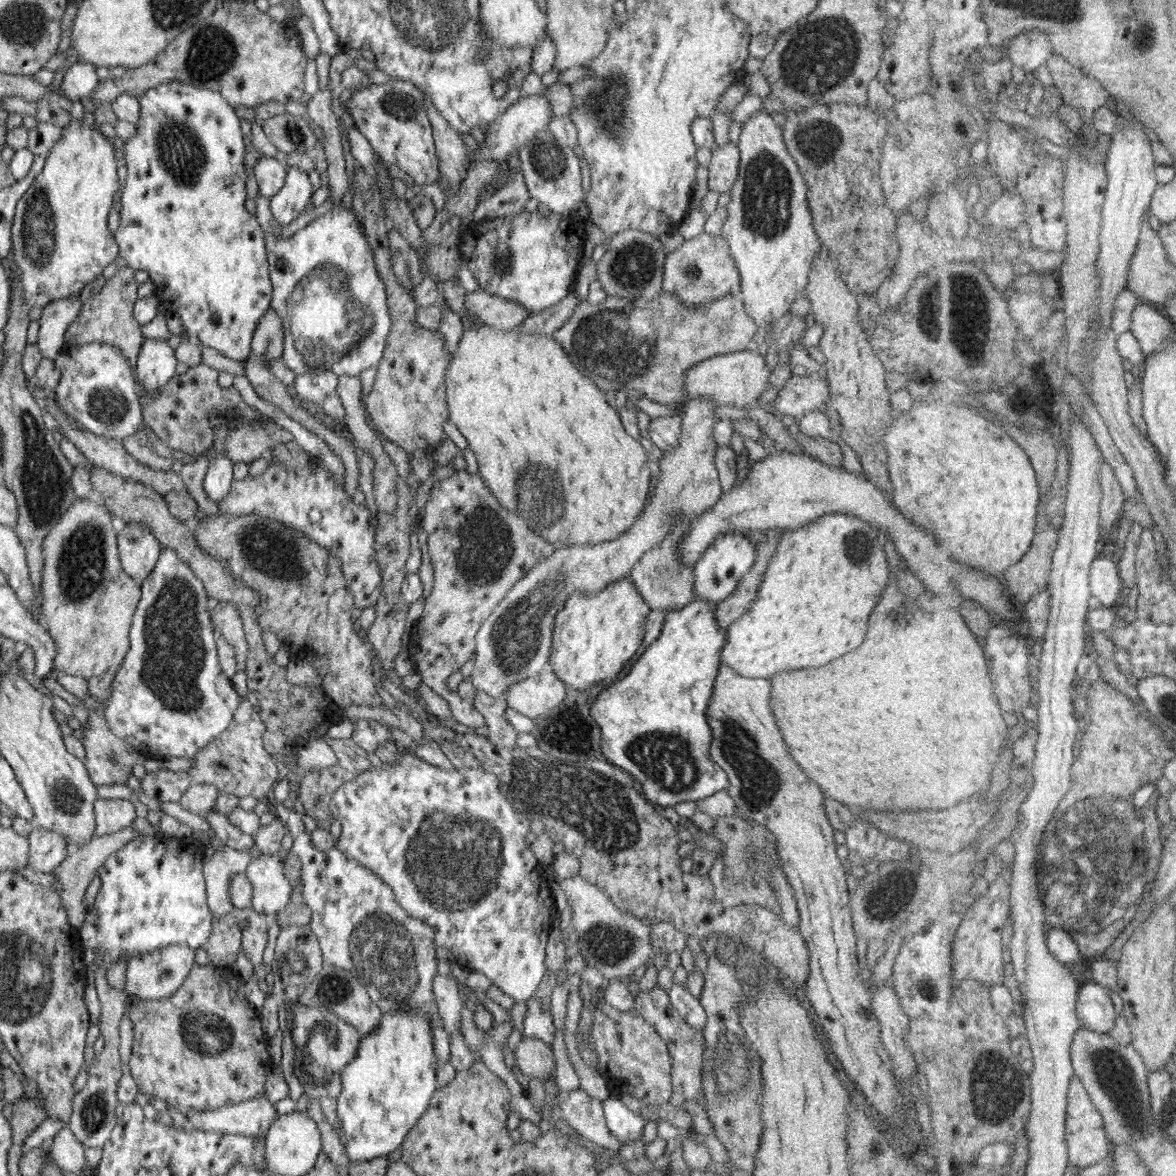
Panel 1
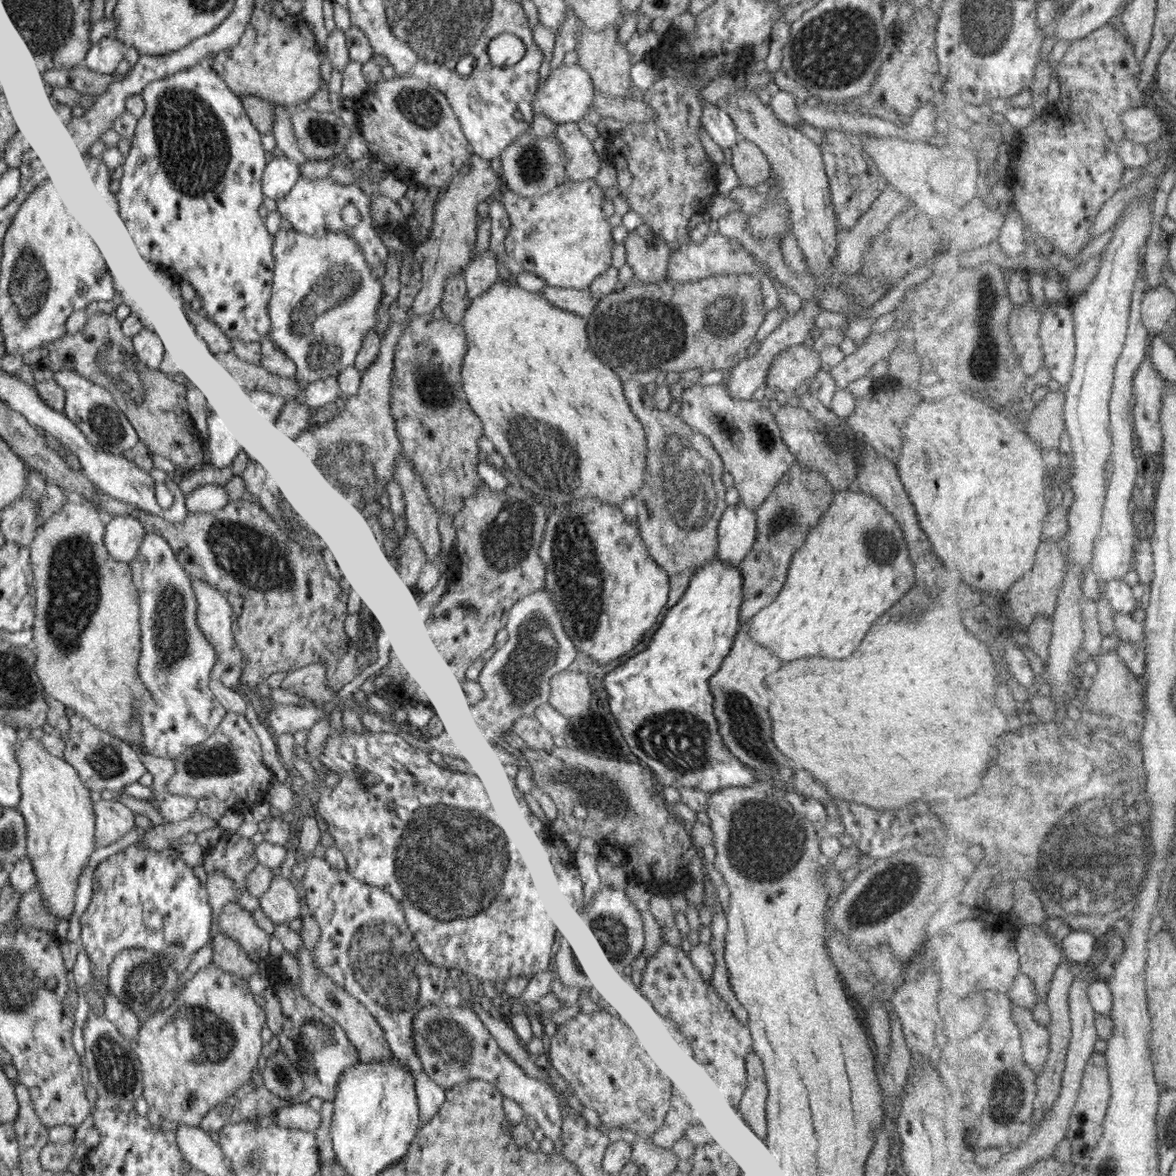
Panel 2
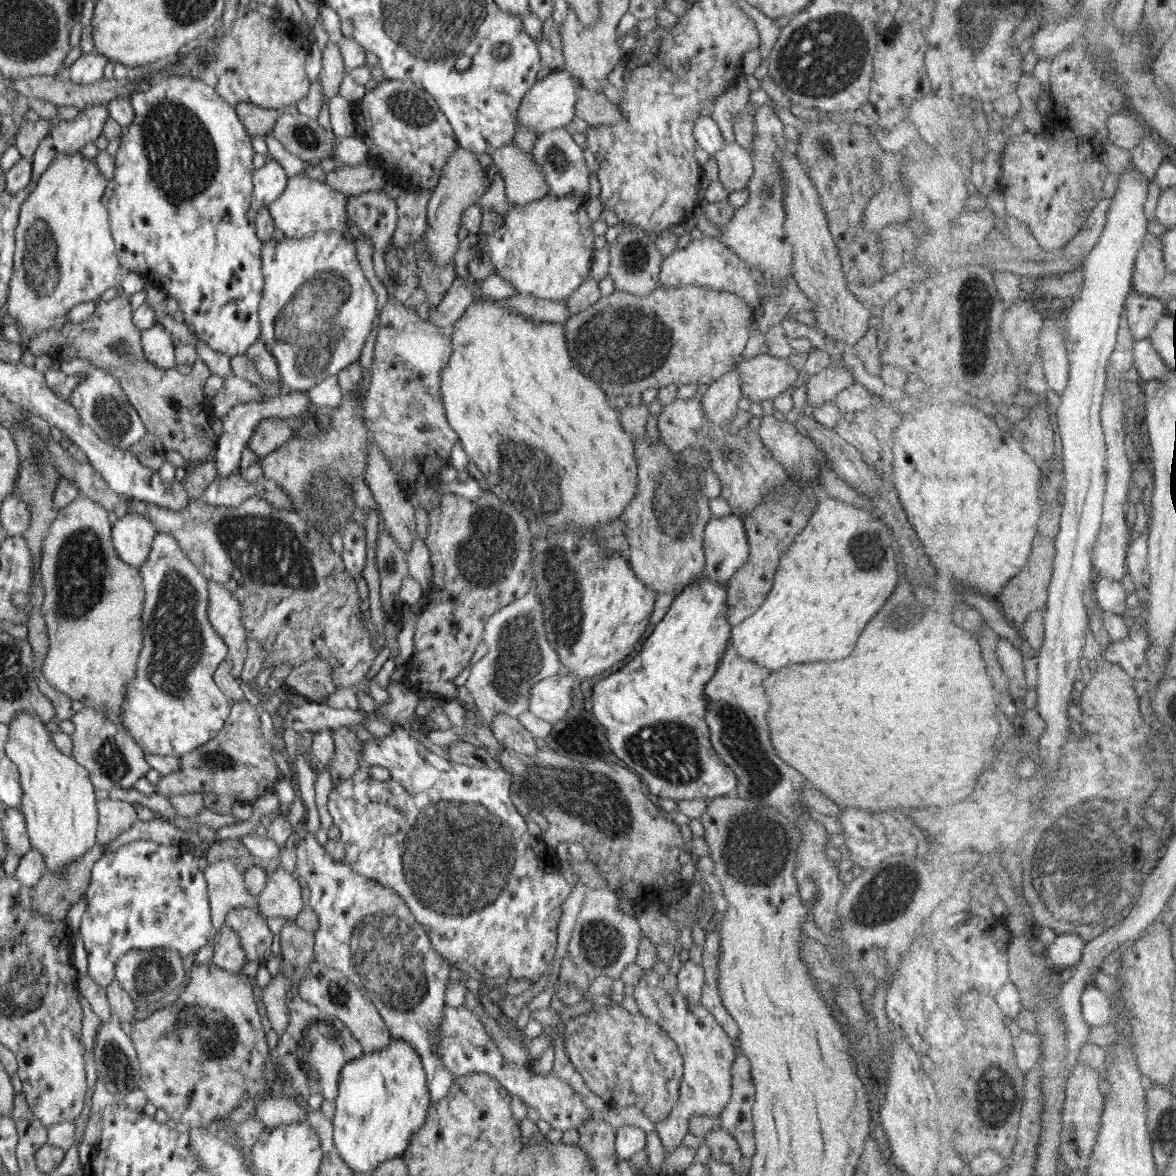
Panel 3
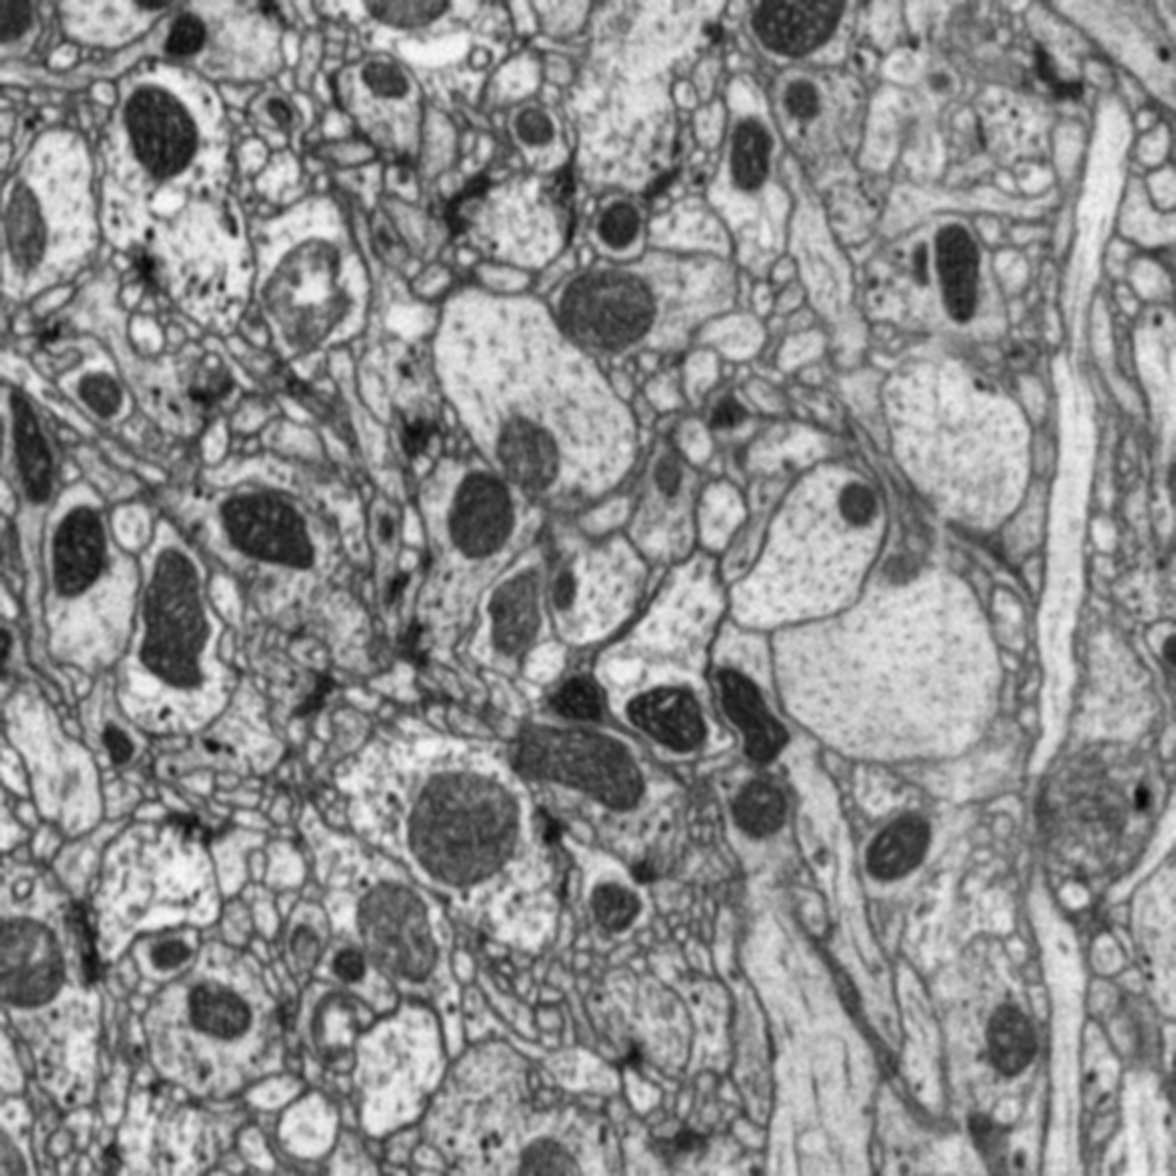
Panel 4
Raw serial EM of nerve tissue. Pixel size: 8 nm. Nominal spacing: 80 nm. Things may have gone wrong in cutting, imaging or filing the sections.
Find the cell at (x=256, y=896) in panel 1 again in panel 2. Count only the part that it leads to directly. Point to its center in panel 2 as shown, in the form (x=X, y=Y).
(x=282, y=902)

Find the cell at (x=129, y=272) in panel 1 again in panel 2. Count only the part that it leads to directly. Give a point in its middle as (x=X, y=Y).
(x=156, y=407)

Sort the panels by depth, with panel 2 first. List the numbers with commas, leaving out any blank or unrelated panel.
2, 3, 4, 1

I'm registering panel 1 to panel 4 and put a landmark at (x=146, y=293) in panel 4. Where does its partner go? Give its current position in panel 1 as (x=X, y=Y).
(x=159, y=312)

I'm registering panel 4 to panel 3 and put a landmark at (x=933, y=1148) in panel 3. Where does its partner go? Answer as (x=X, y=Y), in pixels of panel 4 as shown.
(x=950, y=1100)

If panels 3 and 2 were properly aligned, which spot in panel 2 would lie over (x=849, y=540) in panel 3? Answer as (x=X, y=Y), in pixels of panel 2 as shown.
(x=858, y=534)

